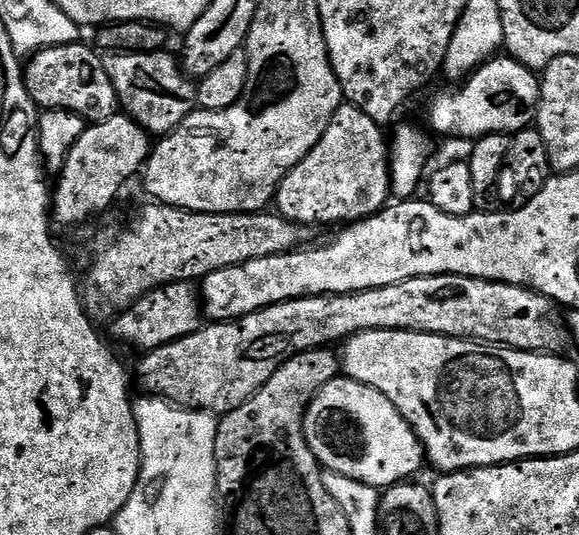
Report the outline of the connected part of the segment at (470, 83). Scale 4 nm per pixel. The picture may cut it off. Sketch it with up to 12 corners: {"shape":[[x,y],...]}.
{"shape":[[495,57],[430,107],[467,141],[535,122],[540,79]]}

